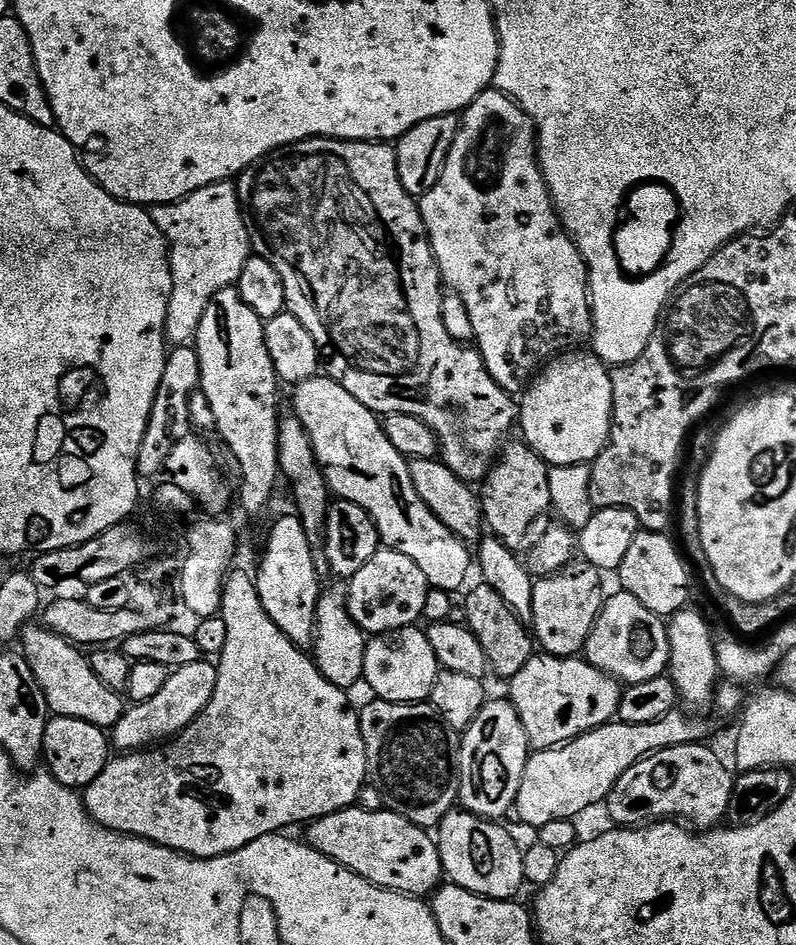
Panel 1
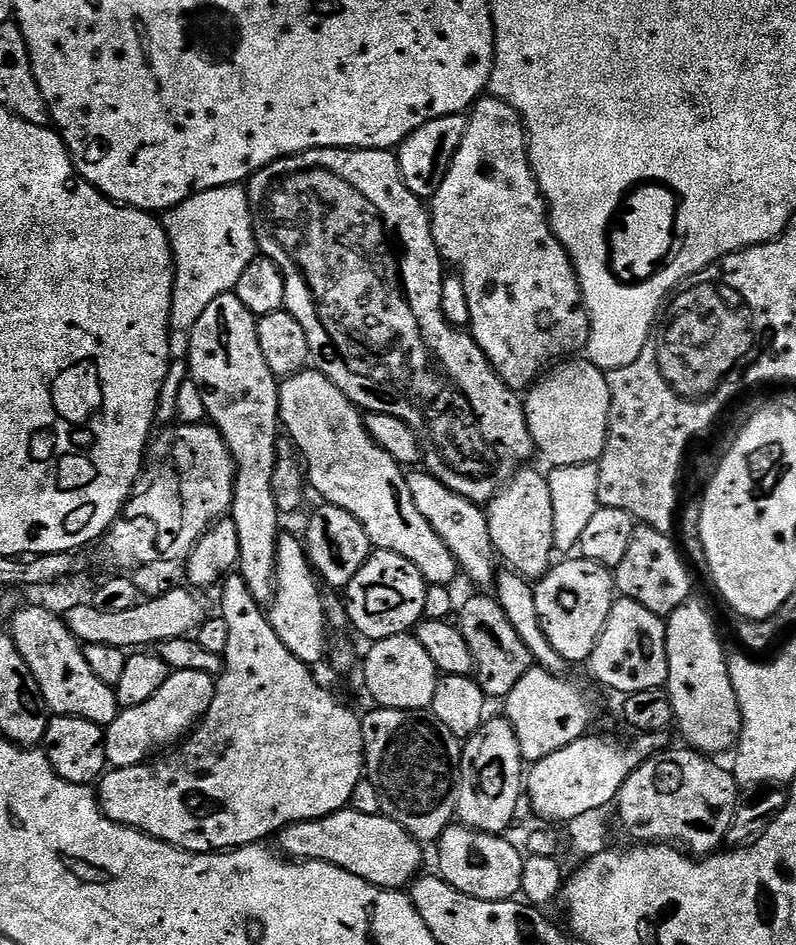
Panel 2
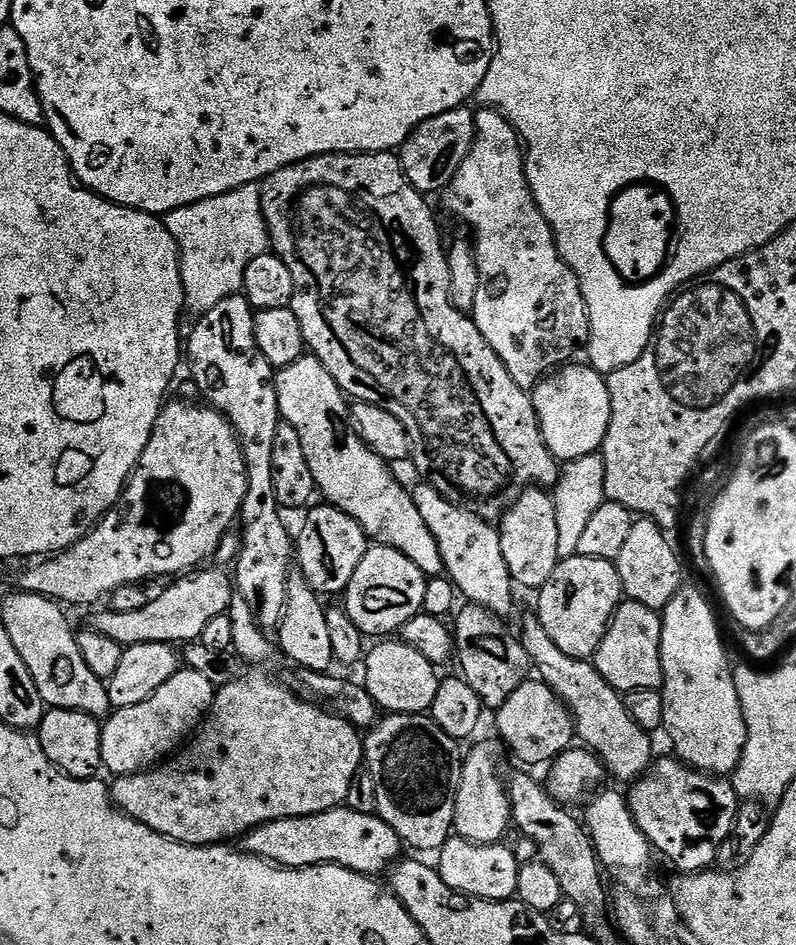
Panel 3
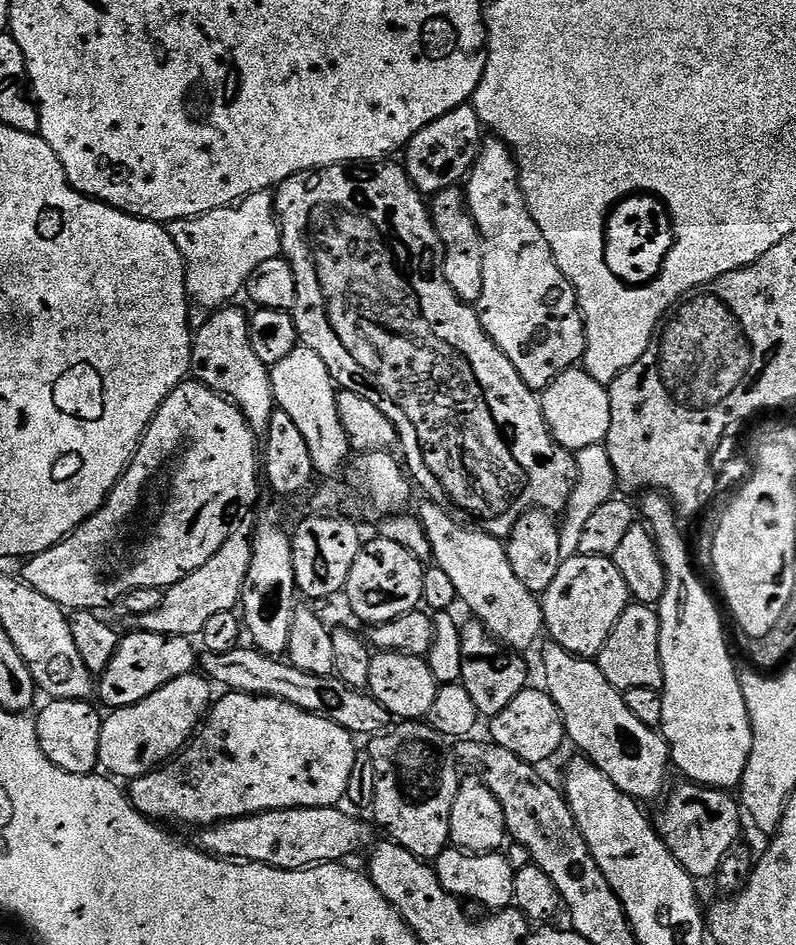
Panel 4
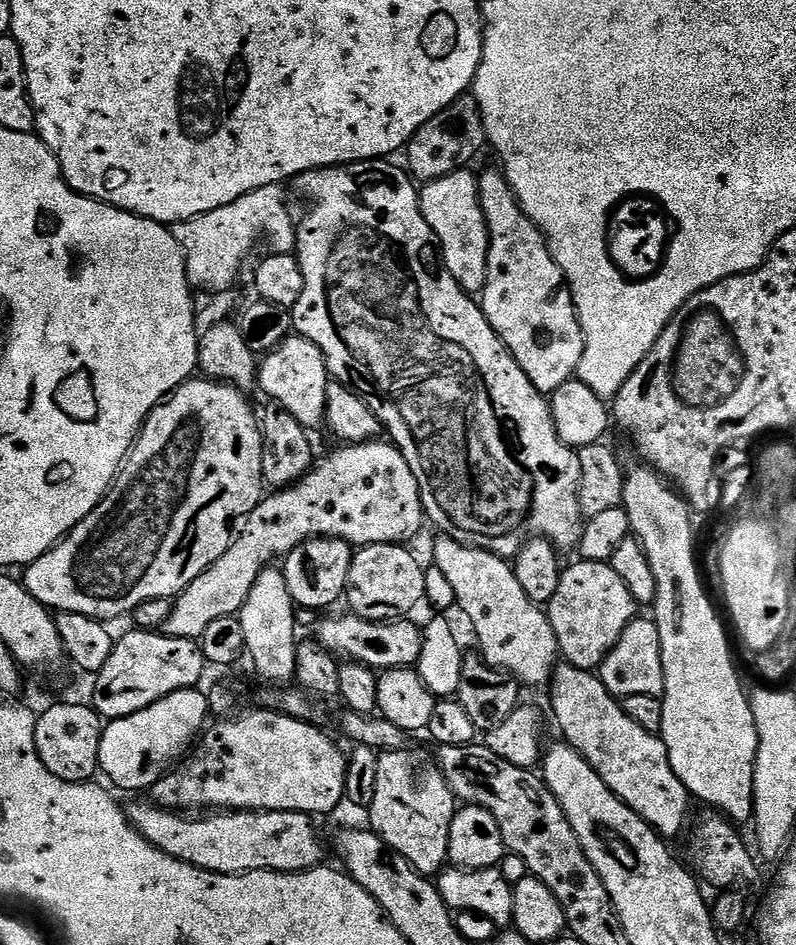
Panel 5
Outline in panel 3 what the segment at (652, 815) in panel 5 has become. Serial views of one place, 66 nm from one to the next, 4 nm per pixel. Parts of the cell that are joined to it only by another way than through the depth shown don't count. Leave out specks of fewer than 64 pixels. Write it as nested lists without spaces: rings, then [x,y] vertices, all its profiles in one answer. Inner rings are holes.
[[[531,615],[524,620],[524,649],[526,654],[530,654],[533,669],[538,673],[539,679],[554,690],[554,694],[572,713],[574,732],[579,743],[588,751],[596,753],[596,757],[611,775],[613,772],[618,779],[628,780],[627,782],[639,780],[654,763],[653,737],[643,732],[634,718],[630,718],[621,693],[608,685],[606,678],[602,678],[602,674],[596,669],[595,663],[562,654],[562,650],[554,646],[550,634],[546,634],[539,615]]]

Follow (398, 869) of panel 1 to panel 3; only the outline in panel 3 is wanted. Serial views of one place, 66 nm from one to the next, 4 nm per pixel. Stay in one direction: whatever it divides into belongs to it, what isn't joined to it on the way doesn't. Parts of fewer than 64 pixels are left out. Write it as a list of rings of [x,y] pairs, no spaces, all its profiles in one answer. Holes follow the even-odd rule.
[[[341,806],[331,808],[328,812],[319,812],[309,816],[295,816],[285,820],[275,820],[259,824],[258,827],[247,833],[242,840],[243,851],[250,856],[257,856],[269,864],[281,868],[314,868],[322,864],[337,864],[343,868],[354,870],[363,876],[379,877],[379,872],[387,873],[401,859],[402,841],[398,834],[379,814],[358,814],[353,808]]]

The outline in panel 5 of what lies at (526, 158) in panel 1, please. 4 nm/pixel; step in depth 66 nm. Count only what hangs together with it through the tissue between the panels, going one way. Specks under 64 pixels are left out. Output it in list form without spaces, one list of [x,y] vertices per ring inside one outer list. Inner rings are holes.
[[[503,171],[480,172],[480,205],[488,223],[488,273],[478,303],[490,326],[522,366],[526,378],[545,398],[576,376],[584,335],[576,317],[572,291],[548,248],[540,227],[520,209]]]

